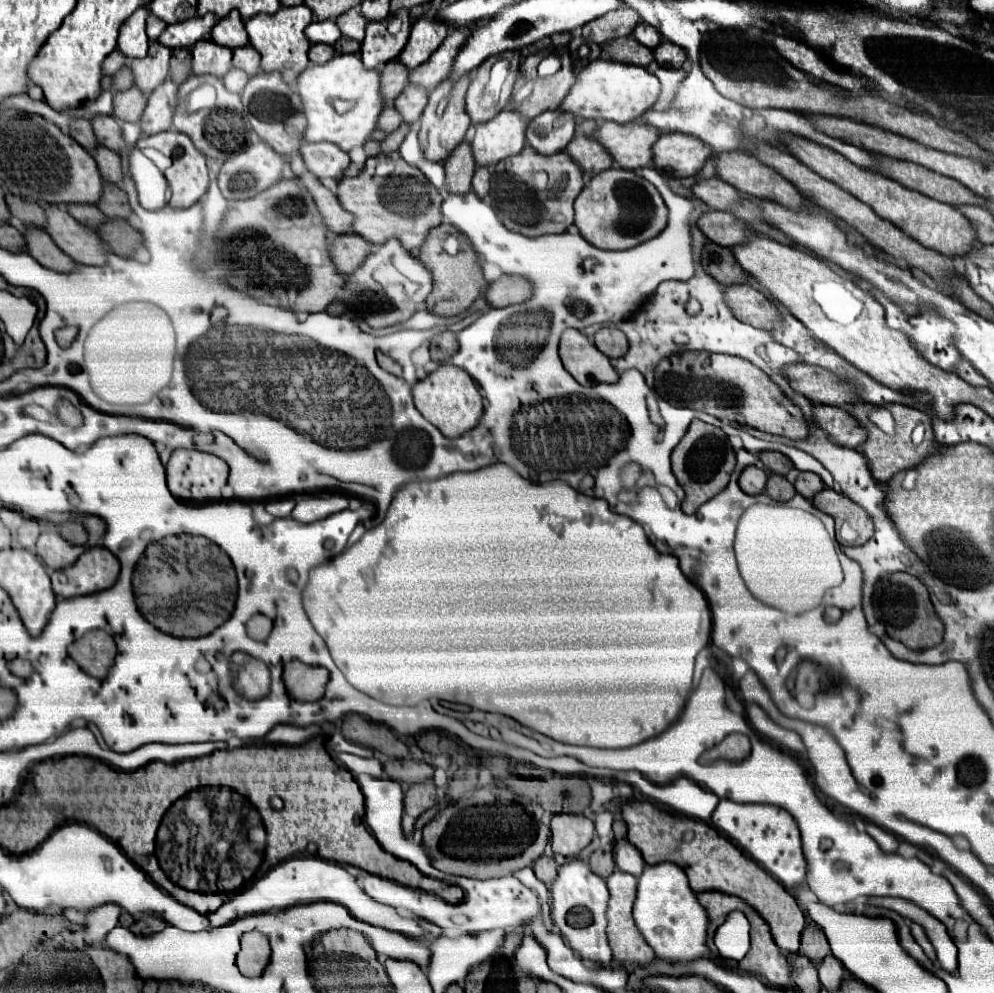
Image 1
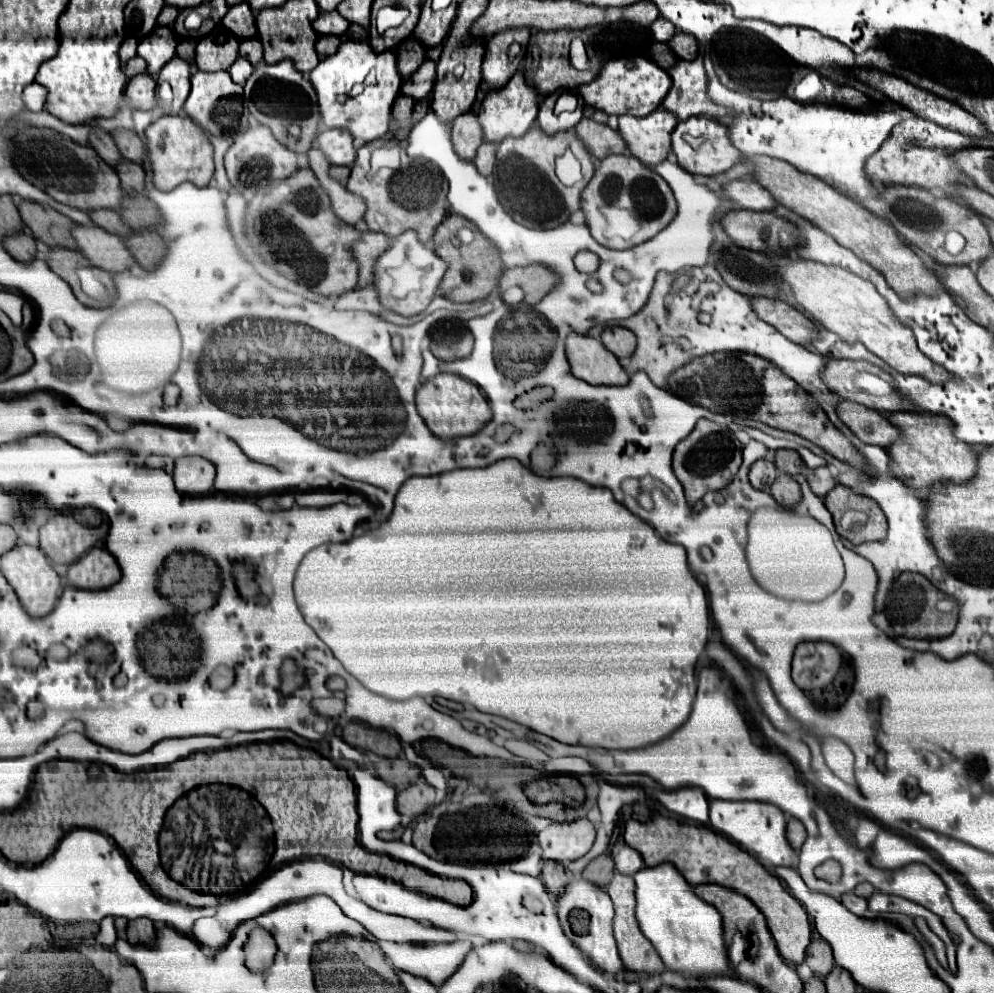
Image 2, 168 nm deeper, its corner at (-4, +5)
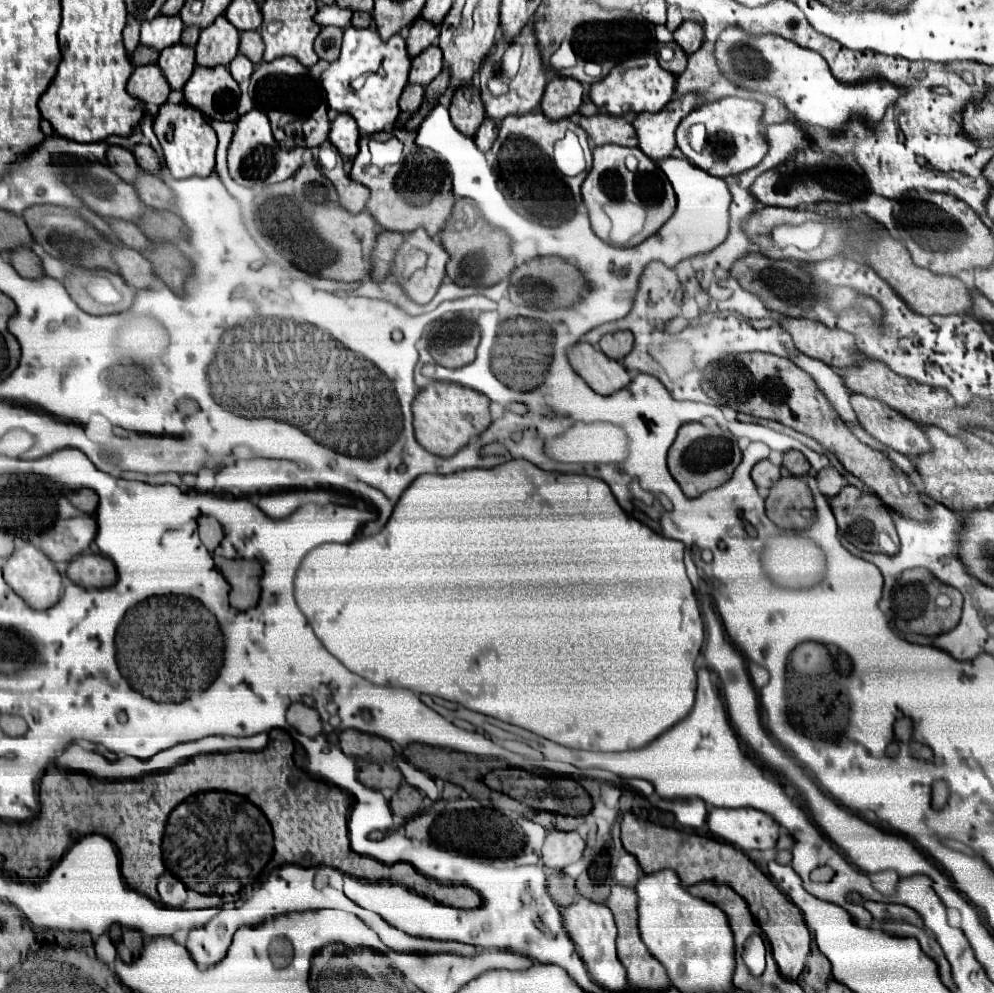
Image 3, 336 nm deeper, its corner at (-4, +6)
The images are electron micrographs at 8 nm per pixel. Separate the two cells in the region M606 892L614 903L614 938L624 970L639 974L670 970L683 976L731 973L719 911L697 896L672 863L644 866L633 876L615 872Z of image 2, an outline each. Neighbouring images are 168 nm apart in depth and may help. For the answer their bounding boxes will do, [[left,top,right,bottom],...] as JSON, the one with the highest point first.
[[632,863,731,976],[606,872,666,974]]

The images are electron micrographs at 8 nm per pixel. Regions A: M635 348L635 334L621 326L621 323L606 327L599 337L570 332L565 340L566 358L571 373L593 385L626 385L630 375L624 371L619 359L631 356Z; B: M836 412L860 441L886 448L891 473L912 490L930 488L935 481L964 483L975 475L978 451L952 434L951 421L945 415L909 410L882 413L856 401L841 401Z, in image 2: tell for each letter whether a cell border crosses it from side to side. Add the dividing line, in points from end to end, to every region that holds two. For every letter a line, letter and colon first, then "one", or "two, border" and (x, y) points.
A: two, border (599, 337), (602, 344), (618, 359)
B: two, border (883, 413), (898, 433), (895, 440), (885, 447)

